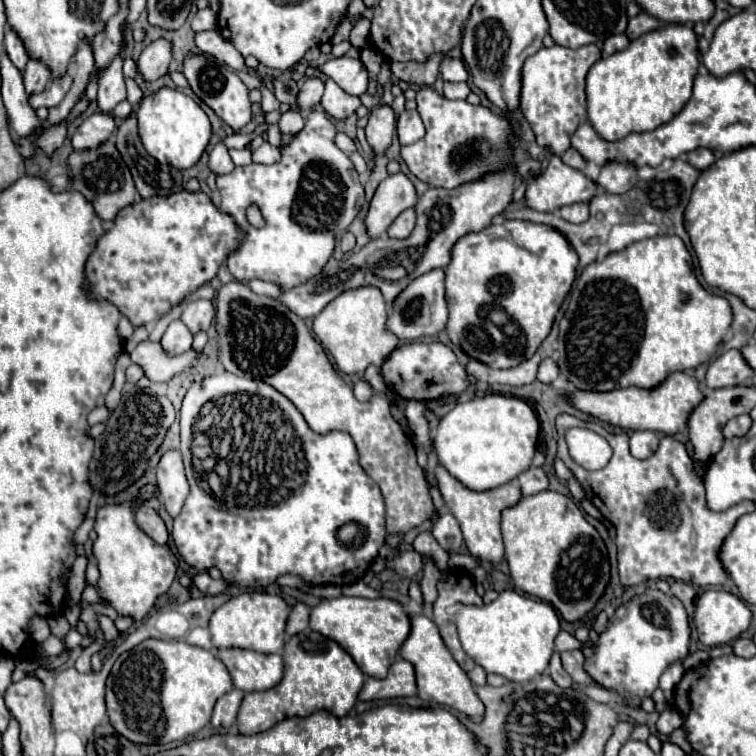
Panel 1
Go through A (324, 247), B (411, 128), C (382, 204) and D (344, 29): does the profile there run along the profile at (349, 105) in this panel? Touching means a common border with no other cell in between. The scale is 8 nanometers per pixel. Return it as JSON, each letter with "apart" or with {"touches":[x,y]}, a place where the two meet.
{"A":{"touches":[330,116]},"B":"apart","C":"apart","D":"apart"}

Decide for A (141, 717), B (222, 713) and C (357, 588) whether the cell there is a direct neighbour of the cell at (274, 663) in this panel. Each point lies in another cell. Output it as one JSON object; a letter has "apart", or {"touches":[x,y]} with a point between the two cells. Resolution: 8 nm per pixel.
{"A":{"touches":[226,668]},"B":{"touches":[239,689]},"C":"apart"}

